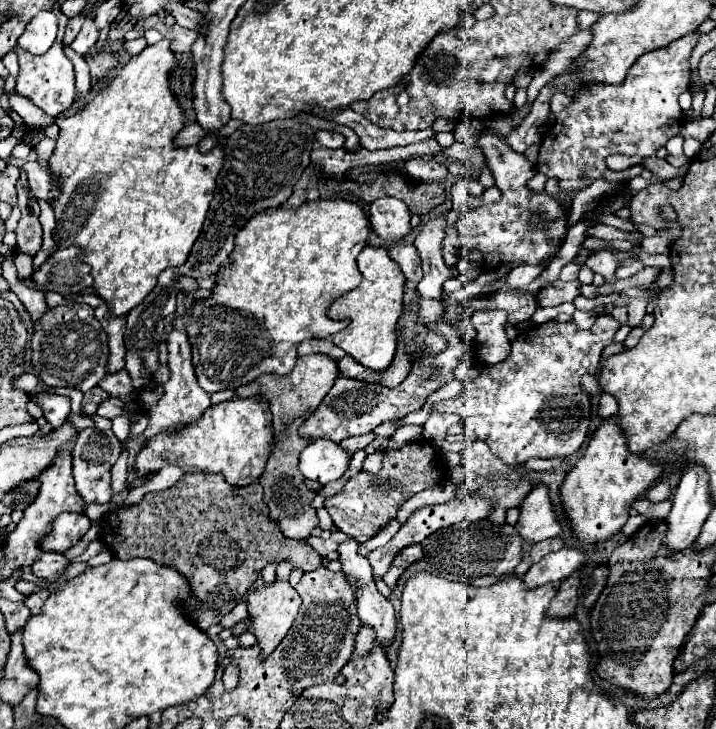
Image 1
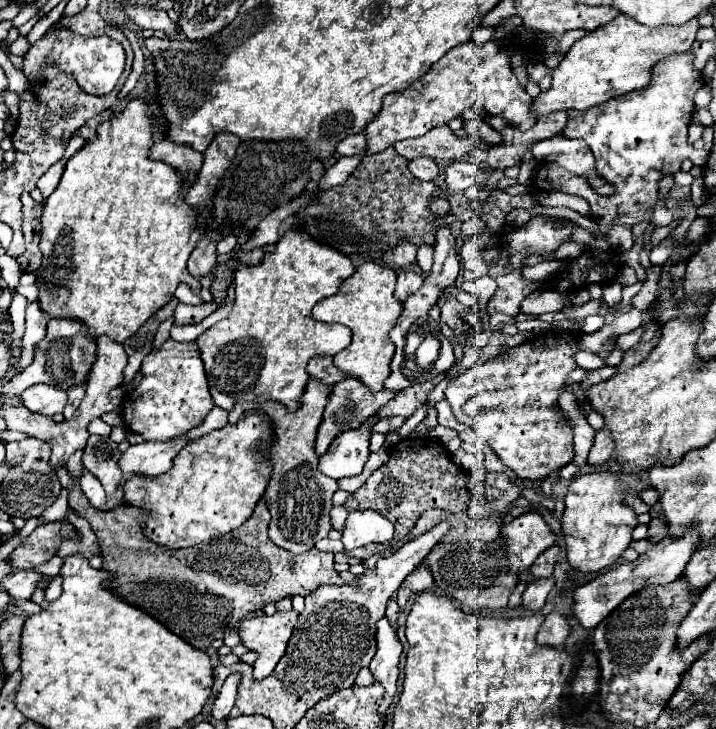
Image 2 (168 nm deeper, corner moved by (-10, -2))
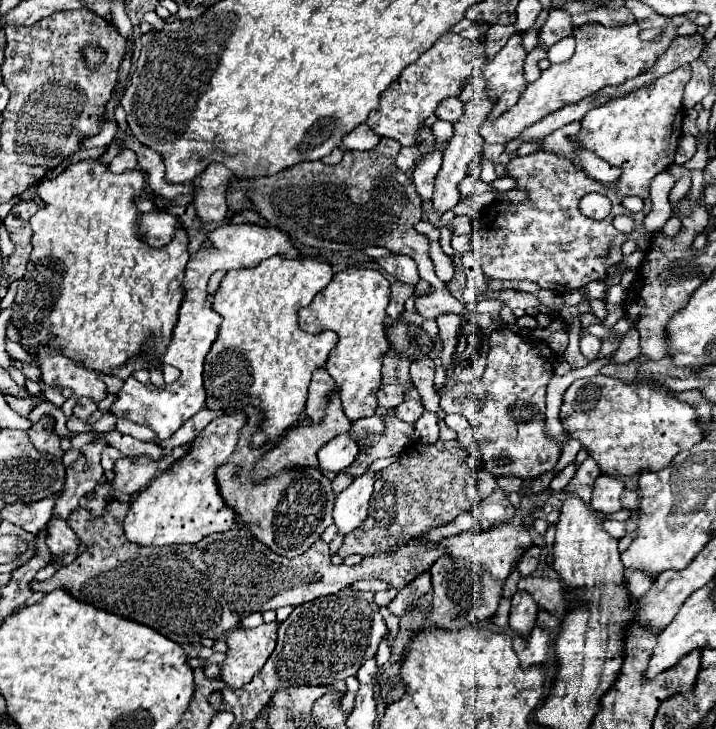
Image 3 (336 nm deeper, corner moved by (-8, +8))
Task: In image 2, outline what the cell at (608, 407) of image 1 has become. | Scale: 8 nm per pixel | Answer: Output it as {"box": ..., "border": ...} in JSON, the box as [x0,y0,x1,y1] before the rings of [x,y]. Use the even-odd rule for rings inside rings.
{"box":[588,427,614,465],"border":[[[602,427],[602,429],[596,433],[594,445],[592,445],[592,449],[590,449],[588,463],[592,463],[592,465],[602,465],[602,463],[606,463],[606,461],[612,457],[612,453],[614,453],[614,441],[612,441],[610,435],[612,435],[612,433],[610,433],[606,427]]]}

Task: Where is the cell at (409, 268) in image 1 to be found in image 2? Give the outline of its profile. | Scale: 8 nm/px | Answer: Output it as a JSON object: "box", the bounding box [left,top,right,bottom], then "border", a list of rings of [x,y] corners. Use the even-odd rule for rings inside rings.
{"box":[396,269,424,303],"border":[[[404,269],[398,275],[398,285],[396,285],[396,295],[398,299],[404,303],[412,293],[416,293],[424,283],[424,275],[420,271],[412,271],[412,269]]]}

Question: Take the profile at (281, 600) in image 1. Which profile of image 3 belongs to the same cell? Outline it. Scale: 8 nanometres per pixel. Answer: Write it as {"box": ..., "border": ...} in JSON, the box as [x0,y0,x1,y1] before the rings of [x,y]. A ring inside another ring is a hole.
{"box":[220,623,276,689],"border":[[[262,623],[256,629],[234,629],[228,635],[228,651],[220,667],[220,679],[230,689],[240,689],[264,667],[276,647],[276,631],[276,623]]]}

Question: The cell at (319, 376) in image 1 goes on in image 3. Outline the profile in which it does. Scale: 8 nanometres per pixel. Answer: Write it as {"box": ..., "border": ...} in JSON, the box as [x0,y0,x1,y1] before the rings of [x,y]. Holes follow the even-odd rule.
{"box":[216,407,334,557],"border":[[[240,407],[238,411],[246,415],[246,425],[238,433],[238,445],[232,457],[216,469],[216,485],[220,489],[220,495],[224,503],[236,513],[236,525],[250,529],[254,539],[264,543],[280,557],[300,557],[322,537],[324,529],[334,523],[334,493],[330,481],[322,473],[318,473],[318,469],[300,469],[280,473],[280,477],[272,477],[272,481],[266,481],[264,485],[248,485],[248,469],[252,469],[252,465],[272,447],[248,447],[248,437],[252,437],[252,433],[258,429],[260,413],[254,413],[256,409],[250,407]]]}

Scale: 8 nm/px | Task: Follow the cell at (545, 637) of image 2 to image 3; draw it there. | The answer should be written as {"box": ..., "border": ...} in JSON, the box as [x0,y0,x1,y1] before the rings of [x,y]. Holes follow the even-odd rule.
{"box":[514,627,550,669],"border":[[[538,627],[530,635],[530,639],[514,637],[514,651],[520,659],[520,665],[524,669],[528,669],[532,665],[544,663],[546,651],[548,651],[548,641],[550,641],[550,635],[544,629],[538,629]]]}

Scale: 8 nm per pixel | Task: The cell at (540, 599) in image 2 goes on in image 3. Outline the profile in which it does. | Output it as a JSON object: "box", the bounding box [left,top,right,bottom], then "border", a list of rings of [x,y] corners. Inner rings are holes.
{"box":[510,591,538,637],"border":[[[518,591],[512,597],[512,609],[510,609],[510,627],[512,627],[512,631],[516,631],[522,637],[528,637],[534,629],[536,613],[538,613],[538,607],[532,601],[532,597],[524,591]]]}

